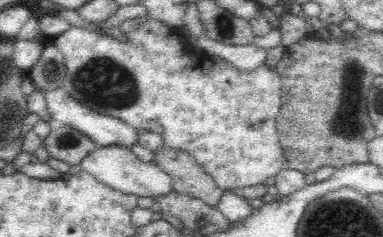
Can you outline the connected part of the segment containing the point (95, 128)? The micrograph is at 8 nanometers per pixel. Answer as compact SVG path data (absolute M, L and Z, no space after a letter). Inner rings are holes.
M57 87L51 91L42 91L47 104L50 121L56 126L67 126L73 128L91 138L98 146L124 145L130 148L137 143L137 131L128 123L116 117L97 113L89 107L85 107L79 100L73 99L62 87Z

